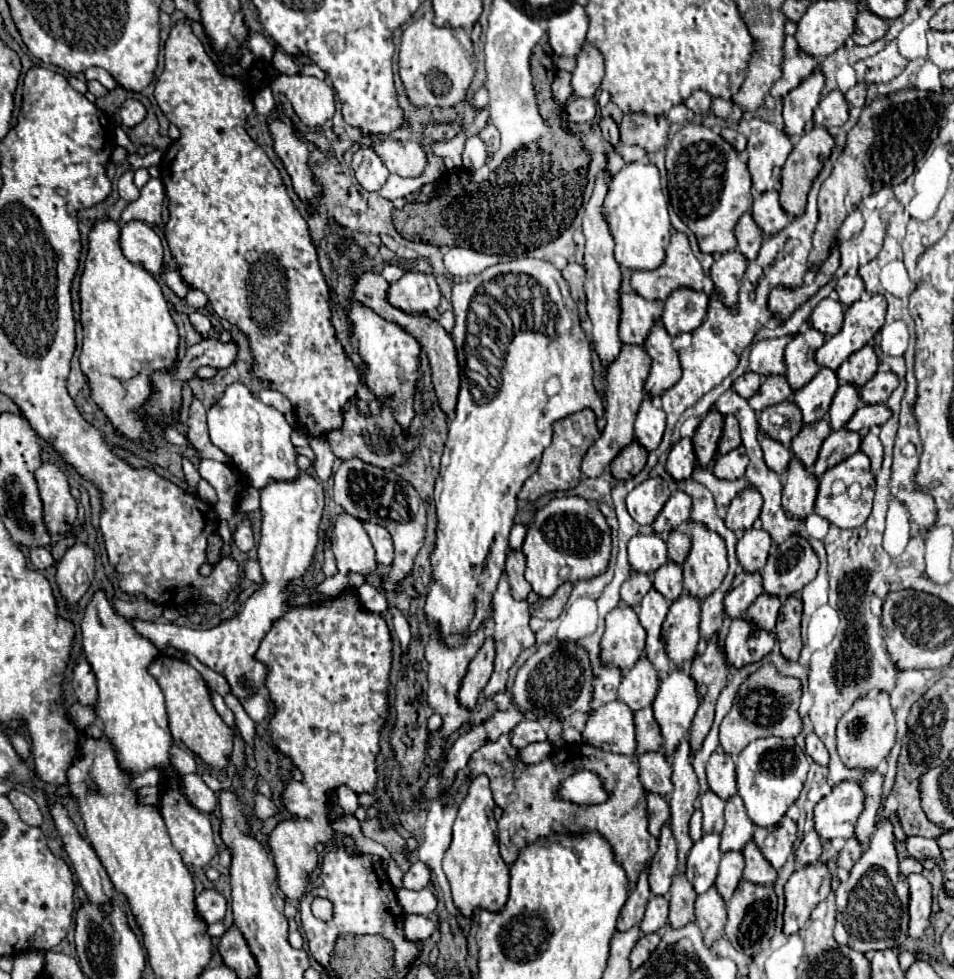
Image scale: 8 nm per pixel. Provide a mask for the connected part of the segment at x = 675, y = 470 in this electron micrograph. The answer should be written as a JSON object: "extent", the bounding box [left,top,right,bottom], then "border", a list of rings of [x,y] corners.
{"extent":[666,438,696,482],"border":[[[682,438],[680,442],[676,442],[668,454],[668,462],[666,462],[666,472],[672,476],[672,480],[680,482],[684,478],[692,476],[692,470],[696,466],[696,456],[692,450],[692,440]]]}

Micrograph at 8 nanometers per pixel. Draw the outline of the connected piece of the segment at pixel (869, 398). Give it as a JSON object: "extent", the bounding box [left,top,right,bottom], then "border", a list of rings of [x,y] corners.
{"extent":[860,372,898,404],"border":[[[876,372],[872,380],[868,380],[860,388],[860,398],[866,404],[884,404],[892,390],[898,386],[898,378],[892,372]]]}

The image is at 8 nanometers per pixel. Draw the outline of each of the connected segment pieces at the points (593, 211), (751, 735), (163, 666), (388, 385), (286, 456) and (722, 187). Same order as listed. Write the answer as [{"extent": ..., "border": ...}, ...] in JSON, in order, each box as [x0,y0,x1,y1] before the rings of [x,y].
[{"extent":[584,174,622,370],"border":[[[602,174],[596,182],[594,194],[586,206],[584,214],[584,236],[586,236],[586,250],[584,250],[584,266],[586,266],[586,298],[588,298],[588,318],[592,322],[592,344],[600,358],[602,368],[606,370],[620,354],[622,342],[618,336],[620,324],[620,266],[614,260],[614,240],[610,236],[606,218],[602,214],[602,202],[608,192],[608,176]]]},{"extent":[720,664,802,756],"border":[[[770,664],[762,666],[756,674],[748,676],[738,690],[732,710],[724,716],[720,724],[722,750],[730,756],[736,756],[740,754],[740,750],[744,750],[744,746],[748,746],[748,742],[756,738],[766,738],[766,736],[794,738],[802,728],[802,722],[798,718],[800,694],[802,694],[800,680],[780,676],[776,668]]]},{"extent":[148,656,232,768],"border":[[[156,656],[150,664],[148,672],[160,684],[164,698],[166,698],[166,712],[170,722],[170,732],[174,740],[182,740],[194,754],[198,754],[210,768],[226,768],[228,756],[232,752],[232,730],[224,724],[218,712],[212,706],[208,686],[204,678],[194,670],[188,662],[170,658],[170,656]]]},{"extent":[348,302,422,430],"border":[[[358,302],[352,304],[348,318],[352,322],[352,336],[356,336],[356,340],[358,340],[358,354],[362,358],[362,362],[368,364],[366,384],[380,398],[392,396],[390,406],[394,408],[394,416],[400,422],[400,426],[406,430],[410,420],[414,418],[412,400],[414,400],[414,390],[422,378],[418,372],[418,362],[410,362],[420,356],[418,340],[412,338],[412,334],[408,334],[398,324],[380,318],[370,308],[366,308]]]},{"extent":[208,382,300,490],"border":[[[240,382],[230,384],[222,394],[222,400],[208,410],[208,430],[212,444],[230,456],[242,476],[258,490],[264,488],[270,478],[292,480],[300,474],[296,466],[296,448],[290,442],[292,428],[284,420],[284,414],[274,406],[260,402],[260,398]]]},{"extent":[666,124,750,254],"border":[[[684,124],[680,128],[668,148],[666,148],[666,170],[668,170],[668,192],[670,192],[670,204],[680,216],[680,220],[694,232],[698,246],[706,254],[724,254],[736,248],[734,238],[734,226],[738,218],[750,210],[750,172],[746,164],[740,162],[736,150],[716,132],[702,124]]]}]

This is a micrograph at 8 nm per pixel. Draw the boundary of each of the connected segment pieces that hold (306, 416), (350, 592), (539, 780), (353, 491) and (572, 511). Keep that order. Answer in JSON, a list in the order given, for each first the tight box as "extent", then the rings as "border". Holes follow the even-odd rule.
[{"extent":[154,18,360,436],"border":[[[188,18],[174,24],[164,46],[166,66],[154,88],[160,110],[180,128],[180,138],[172,142],[160,162],[160,178],[170,210],[166,240],[184,282],[202,290],[212,310],[248,336],[254,356],[252,374],[260,380],[268,380],[270,388],[282,392],[296,404],[298,430],[310,436],[324,436],[340,428],[340,408],[356,394],[360,374],[334,336],[328,304],[330,292],[318,264],[310,228],[288,198],[278,168],[244,128],[246,116],[254,110],[248,86],[238,76],[228,76],[218,68],[194,36],[190,24]]]},{"extent":[256,588,392,898],"border":[[[348,588],[340,596],[336,596],[334,600],[318,602],[318,604],[306,606],[306,608],[292,608],[288,614],[284,614],[278,622],[274,622],[272,630],[260,642],[256,658],[268,664],[266,688],[270,690],[270,700],[276,704],[276,714],[270,720],[272,738],[274,738],[278,750],[282,754],[290,756],[292,762],[304,772],[302,784],[300,782],[290,782],[286,786],[286,790],[284,790],[284,804],[286,804],[288,812],[296,816],[296,820],[284,820],[284,822],[280,822],[274,828],[274,832],[270,834],[270,852],[274,852],[272,858],[274,858],[274,864],[276,864],[276,870],[278,870],[278,886],[286,894],[286,898],[302,898],[302,894],[306,890],[306,884],[308,884],[308,876],[316,868],[316,862],[318,862],[318,854],[314,850],[314,846],[316,846],[316,842],[324,842],[324,838],[332,838],[332,834],[334,834],[334,830],[330,828],[330,818],[328,818],[326,790],[334,790],[340,784],[348,784],[354,792],[372,792],[374,790],[374,784],[376,784],[376,764],[374,764],[374,760],[376,760],[376,754],[380,750],[378,748],[378,732],[380,732],[380,726],[382,726],[382,722],[386,718],[386,708],[388,708],[388,704],[386,704],[386,688],[388,688],[388,674],[390,674],[390,660],[392,660],[392,640],[390,640],[390,630],[388,630],[384,618],[380,614],[366,612],[362,608],[362,604],[358,602],[356,588]]]},{"extent":[444,734,658,890],"border":[[[506,734],[500,736],[496,742],[484,742],[484,746],[480,746],[480,750],[472,754],[466,768],[460,770],[460,774],[456,774],[444,798],[456,794],[464,796],[462,788],[480,774],[486,774],[490,778],[494,802],[502,808],[502,818],[498,824],[498,846],[508,866],[516,862],[516,854],[520,854],[524,846],[530,846],[540,838],[548,838],[548,834],[598,832],[610,842],[614,850],[614,860],[624,868],[628,878],[628,888],[634,890],[636,878],[640,876],[644,866],[648,866],[650,858],[658,850],[658,840],[648,832],[646,798],[642,784],[638,780],[638,756],[634,754],[632,756],[612,754],[588,744],[564,744],[550,758],[528,766],[520,760],[520,752],[512,746],[510,734]],[[576,770],[596,772],[604,782],[608,800],[592,806],[580,806],[574,802],[560,800],[558,798],[560,782],[576,774]]]},{"extent":[334,458,426,590],"border":[[[350,458],[350,460],[342,460],[340,468],[334,474],[334,502],[354,518],[370,520],[388,528],[394,540],[394,562],[392,562],[392,570],[388,572],[388,580],[382,584],[382,588],[394,590],[396,584],[412,570],[414,556],[422,548],[422,540],[424,540],[426,506],[420,500],[414,486],[402,480],[392,470],[382,470],[358,458]]]},{"extent":[522,496,612,598],"border":[[[560,496],[554,498],[548,506],[540,508],[536,512],[536,520],[528,528],[522,552],[526,556],[526,580],[530,582],[532,590],[542,596],[550,598],[562,582],[576,582],[576,580],[588,580],[600,576],[610,562],[610,550],[612,550],[612,538],[610,538],[610,526],[604,518],[604,514],[594,508],[588,500],[580,496]]]}]

